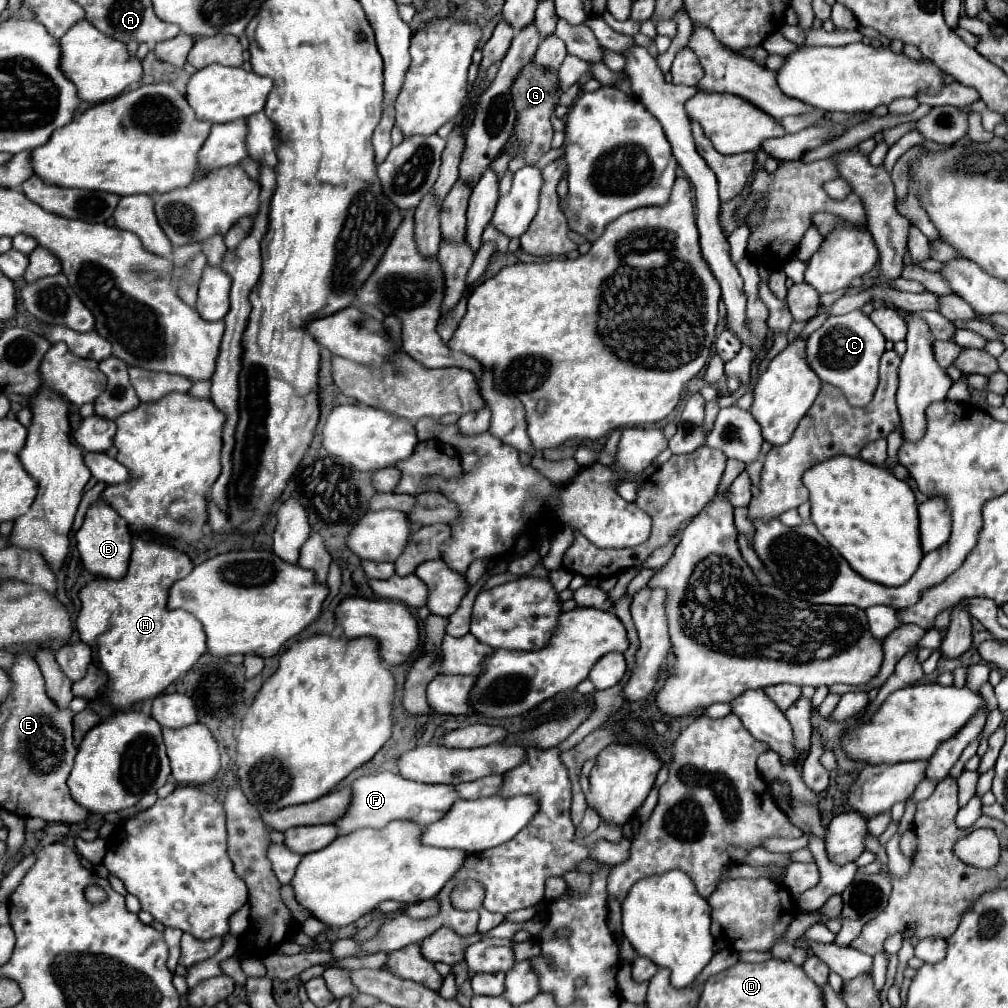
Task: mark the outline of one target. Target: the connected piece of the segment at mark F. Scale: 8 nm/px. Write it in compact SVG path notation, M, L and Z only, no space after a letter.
M384 771L378 775L368 775L360 777L352 783L352 805L350 811L336 821L340 827L340 835L348 835L356 829L362 827L372 827L372 829L382 829L394 819L412 819L420 825L430 825L458 801L458 791L454 785L422 785L416 781L408 781L396 773Z

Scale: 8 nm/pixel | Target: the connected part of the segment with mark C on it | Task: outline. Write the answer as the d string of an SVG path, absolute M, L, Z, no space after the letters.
M856 309L840 317L828 317L826 323L808 337L806 361L822 381L838 387L850 405L864 407L870 403L878 387L878 361L884 353L884 343L886 339L878 327Z

